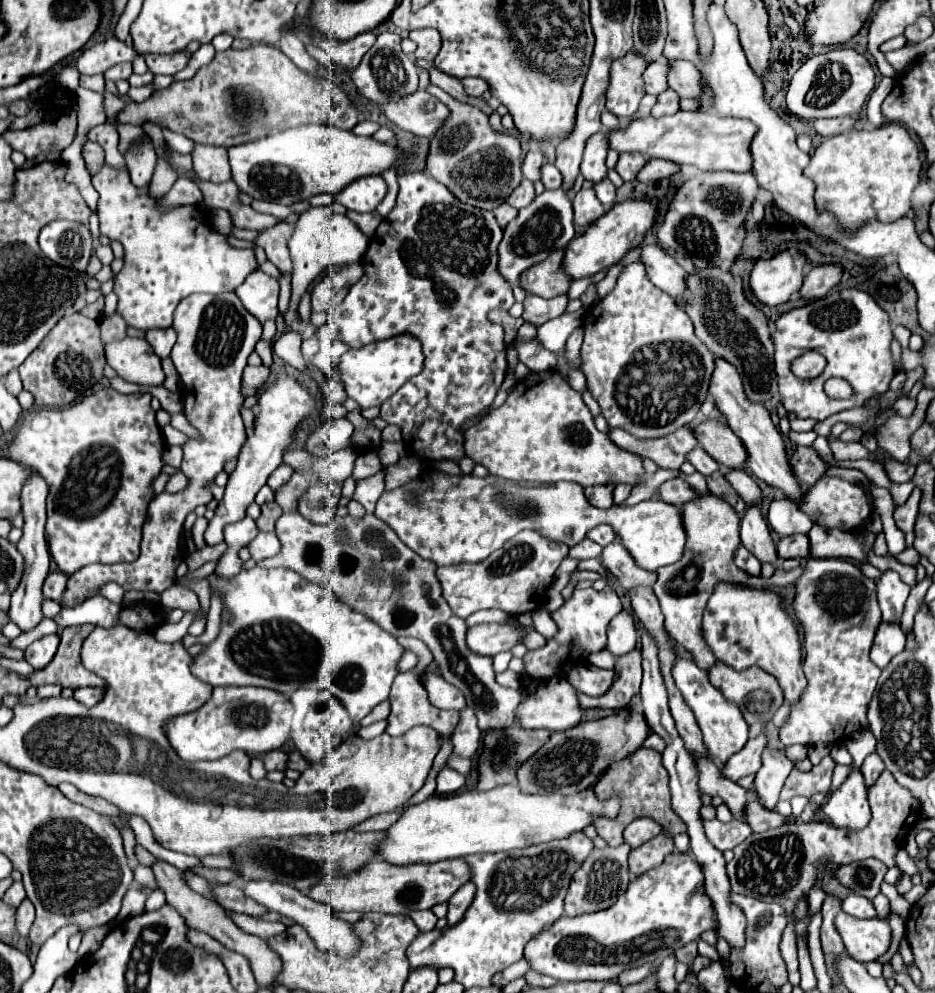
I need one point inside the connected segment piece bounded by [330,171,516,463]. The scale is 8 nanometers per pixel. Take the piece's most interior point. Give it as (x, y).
(430, 270)

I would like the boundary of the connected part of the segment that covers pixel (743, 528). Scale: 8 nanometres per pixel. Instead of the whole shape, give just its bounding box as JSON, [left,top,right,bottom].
[740,505,776,561]

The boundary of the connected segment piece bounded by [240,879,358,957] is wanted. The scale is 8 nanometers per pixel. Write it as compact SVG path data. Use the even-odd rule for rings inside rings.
M242 881L240 889L244 891L246 897L258 901L260 905L268 907L270 911L276 911L280 915L286 915L290 919L294 919L298 925L306 927L308 935L316 941L318 949L322 951L334 951L336 955L352 955L356 949L358 949L358 937L352 933L352 925L346 923L346 921L340 921L336 917L336 913L332 911L330 905L326 903L318 903L310 897L306 897L302 891L298 891L296 887L292 885L286 885L286 883L274 883L274 881Z

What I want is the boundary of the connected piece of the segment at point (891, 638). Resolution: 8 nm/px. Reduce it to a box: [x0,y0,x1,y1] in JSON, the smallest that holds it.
[870,621,906,669]

